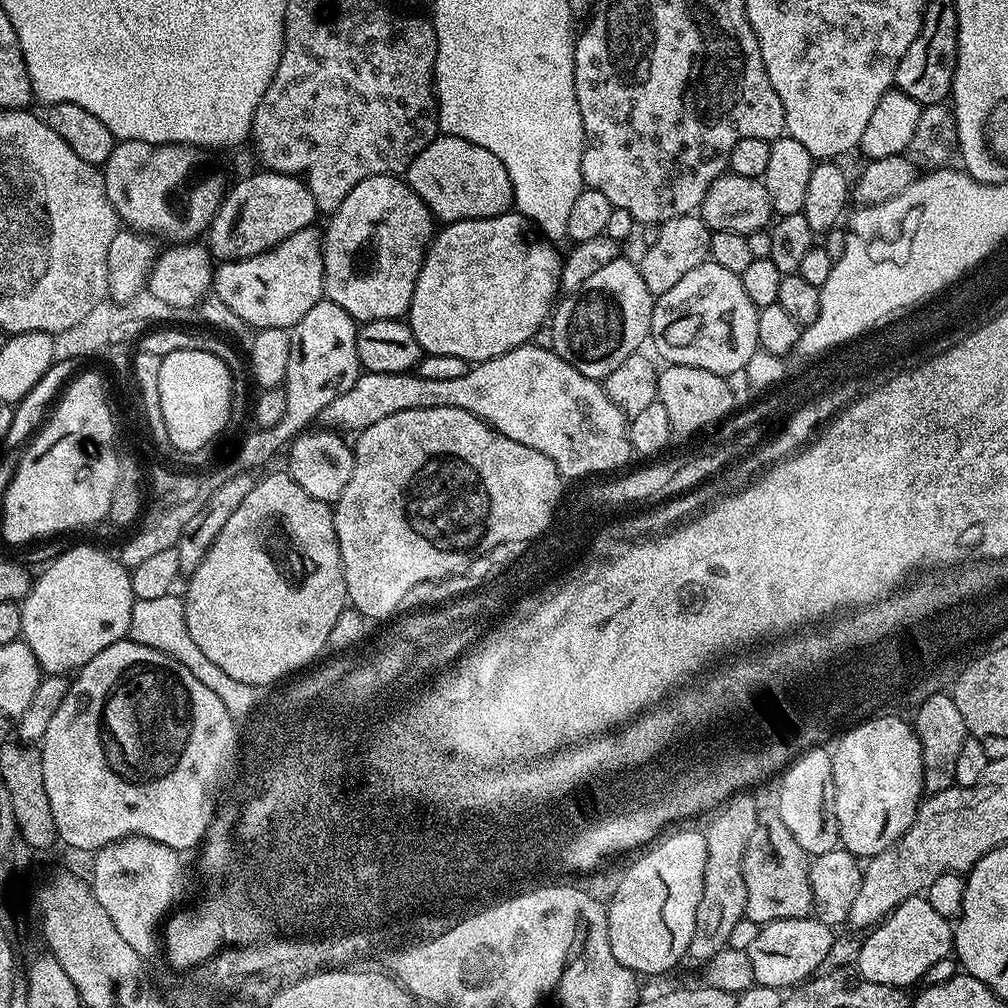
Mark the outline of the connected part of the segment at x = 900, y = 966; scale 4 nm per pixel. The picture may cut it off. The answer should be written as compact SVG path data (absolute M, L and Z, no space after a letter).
M923 895L902 902L865 936L868 937L860 948L859 975L875 984L891 984L893 988L904 988L922 979L954 948L954 928L949 917L938 914Z

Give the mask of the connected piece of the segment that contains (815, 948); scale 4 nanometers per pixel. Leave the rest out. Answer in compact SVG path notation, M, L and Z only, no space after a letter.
M815 918L775 920L763 925L758 938L750 942L747 951L756 984L788 990L804 983L813 973L825 967L824 959L832 952L832 932L833 925Z

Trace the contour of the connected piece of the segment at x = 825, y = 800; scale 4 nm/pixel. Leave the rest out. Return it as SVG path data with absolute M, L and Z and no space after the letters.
M817 746L800 753L783 769L779 777L778 811L782 822L786 822L786 830L794 834L794 842L798 842L798 846L802 846L802 850L812 858L826 854L840 844L836 821L836 791L832 781L832 752L824 748Z

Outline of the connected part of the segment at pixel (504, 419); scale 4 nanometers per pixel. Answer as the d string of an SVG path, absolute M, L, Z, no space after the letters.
M529 342L498 358L472 364L466 374L450 378L447 382L427 380L425 376L407 372L364 372L356 379L354 387L346 390L346 394L334 398L334 402L330 402L330 406L324 408L323 423L336 430L363 430L374 426L374 422L380 422L382 418L398 414L402 410L450 406L466 410L479 420L485 420L492 428L506 434L506 438L514 438L514 442L522 442L522 446L530 446L530 450L546 454L546 458L554 462L561 477L596 476L599 472L615 473L623 469L623 464L634 456L632 443L628 441L628 425L624 412L618 410L614 402L610 402L601 381L586 378L586 374L574 370L574 366L566 363L551 347L535 348L534 345L535 343Z

